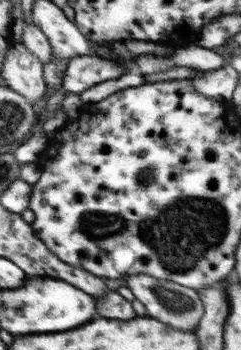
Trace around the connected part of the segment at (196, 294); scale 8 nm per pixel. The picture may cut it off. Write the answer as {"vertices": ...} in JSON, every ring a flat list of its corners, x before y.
{"vertices":[[141,273,127,277,127,283,129,283,129,289,135,293,135,297,147,307,151,317,161,319,165,325,171,325,179,331,195,331,200,326,206,308,199,291,180,283,171,283,167,279,155,279,151,275,141,275]]}

